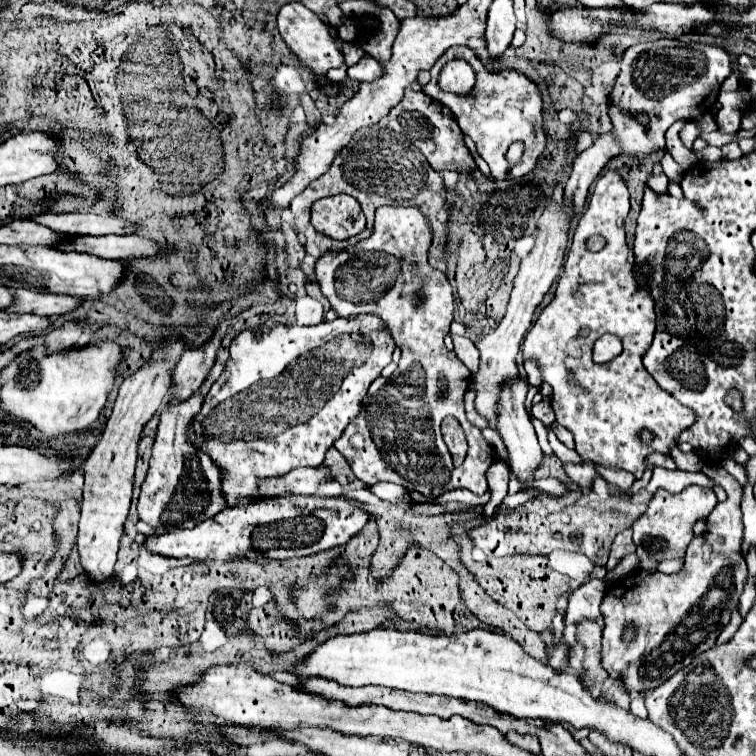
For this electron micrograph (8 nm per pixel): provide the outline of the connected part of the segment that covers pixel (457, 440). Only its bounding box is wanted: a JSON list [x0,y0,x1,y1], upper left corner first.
[442,417,468,465]

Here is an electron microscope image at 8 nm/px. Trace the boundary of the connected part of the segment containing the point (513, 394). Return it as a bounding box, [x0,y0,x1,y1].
[496,377,542,483]

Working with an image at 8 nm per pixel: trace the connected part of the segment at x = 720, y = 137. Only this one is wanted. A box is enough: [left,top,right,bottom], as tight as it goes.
[700,131,735,148]

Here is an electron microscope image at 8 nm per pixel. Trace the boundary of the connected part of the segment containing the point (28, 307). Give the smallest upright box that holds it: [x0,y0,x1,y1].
[4,289,78,315]

